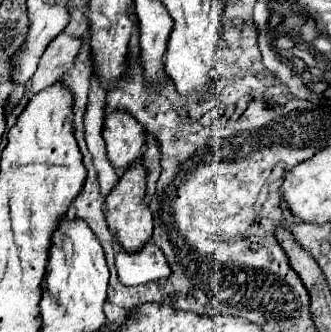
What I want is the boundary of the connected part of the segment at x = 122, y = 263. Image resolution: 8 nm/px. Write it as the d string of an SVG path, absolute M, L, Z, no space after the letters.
M146 242L138 252L124 252L124 248L118 248L116 270L124 286L140 286L170 276L164 252L152 242Z

